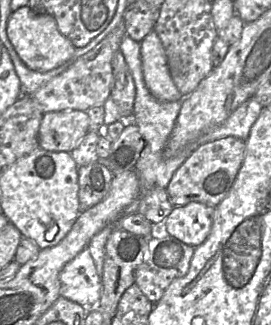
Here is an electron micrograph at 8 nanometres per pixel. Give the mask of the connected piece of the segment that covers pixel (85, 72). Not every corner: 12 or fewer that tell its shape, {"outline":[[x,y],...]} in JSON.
{"outline":[[122,23],[32,94],[44,114],[103,106]]}

